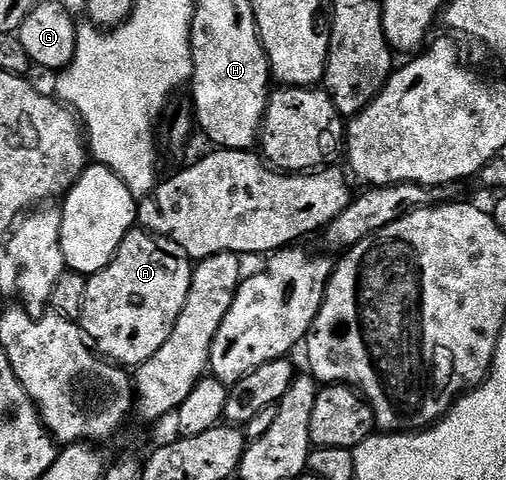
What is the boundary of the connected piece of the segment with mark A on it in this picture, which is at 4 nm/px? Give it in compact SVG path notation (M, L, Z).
M123 236L108 267L87 280L80 328L103 358L123 367L137 367L152 359L172 335L194 271L185 256L169 251L174 252L153 236Z

